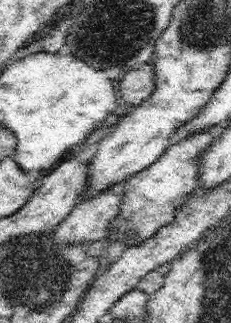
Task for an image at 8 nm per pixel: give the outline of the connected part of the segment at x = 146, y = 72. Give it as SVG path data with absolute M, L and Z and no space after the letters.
M152 61L143 64L139 70L129 71L118 80L120 92L126 103L134 107L141 105L155 91L155 75Z

